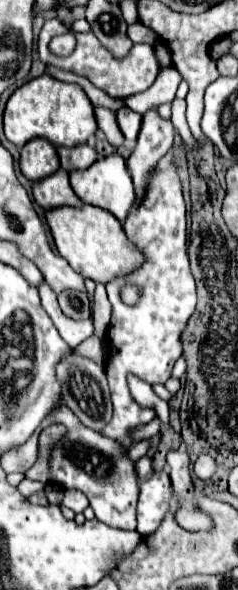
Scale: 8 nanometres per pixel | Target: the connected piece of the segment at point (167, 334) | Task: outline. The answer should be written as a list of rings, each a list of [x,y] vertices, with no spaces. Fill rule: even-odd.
[[[173,161],[165,169],[153,169],[153,175],[149,175],[149,187],[145,189],[137,211],[127,217],[123,229],[127,237],[147,255],[147,263],[135,269],[133,273],[107,283],[107,295],[113,305],[113,315],[107,331],[109,361],[105,371],[111,387],[113,419],[109,425],[105,425],[101,433],[127,447],[127,433],[133,427],[145,425],[155,417],[155,411],[135,403],[129,393],[127,375],[133,373],[151,385],[165,383],[171,377],[171,369],[181,357],[181,333],[189,317],[193,315],[197,303],[195,281],[189,271],[187,259],[185,201],[181,195],[181,181]],[[127,283],[139,285],[141,289],[141,297],[135,305],[127,305],[121,299],[121,287]]]

